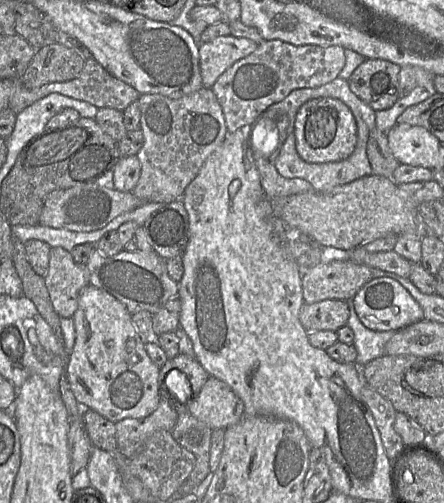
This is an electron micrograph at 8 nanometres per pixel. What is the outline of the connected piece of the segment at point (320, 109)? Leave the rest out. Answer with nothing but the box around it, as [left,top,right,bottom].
[294,97,357,163]

